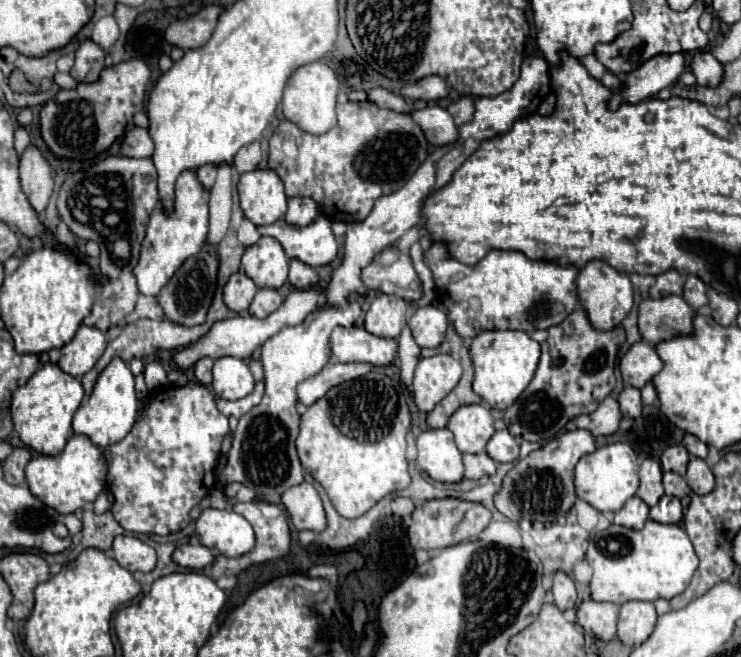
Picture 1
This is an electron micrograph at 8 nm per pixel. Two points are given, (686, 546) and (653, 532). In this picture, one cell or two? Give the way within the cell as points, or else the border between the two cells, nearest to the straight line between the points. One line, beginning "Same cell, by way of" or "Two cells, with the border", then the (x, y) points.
Same cell, by way of (668, 542)

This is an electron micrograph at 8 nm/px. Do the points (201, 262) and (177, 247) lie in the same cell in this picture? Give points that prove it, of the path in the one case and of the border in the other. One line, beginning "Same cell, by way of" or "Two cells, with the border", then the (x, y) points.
Two cells, with the border (155, 299), (159, 292), (169, 283), (173, 274), (181, 267), (181, 264), (188, 260), (189, 256), (200, 252), (204, 245), (207, 244)

